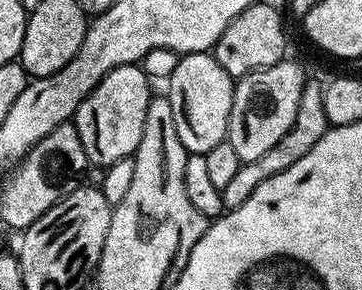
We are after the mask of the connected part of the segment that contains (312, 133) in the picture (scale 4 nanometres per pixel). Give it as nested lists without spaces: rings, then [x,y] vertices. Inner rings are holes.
[[[309,77],[302,88],[302,100],[298,100],[298,116],[294,116],[294,124],[290,128],[290,132],[286,132],[286,136],[282,136],[282,140],[278,140],[278,144],[274,144],[274,148],[267,150],[263,156],[258,156],[258,160],[241,162],[238,173],[222,190],[222,204],[225,211],[242,208],[242,204],[246,204],[246,200],[250,200],[254,188],[258,188],[258,184],[262,184],[262,180],[270,180],[270,176],[278,176],[278,172],[286,172],[286,168],[290,168],[290,164],[302,160],[302,156],[306,156],[306,152],[310,152],[310,148],[314,148],[314,144],[318,144],[318,140],[322,140],[322,136],[328,129],[330,127],[326,120],[324,82],[321,79]]]

